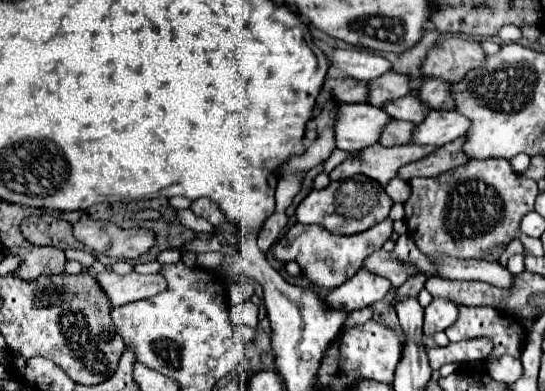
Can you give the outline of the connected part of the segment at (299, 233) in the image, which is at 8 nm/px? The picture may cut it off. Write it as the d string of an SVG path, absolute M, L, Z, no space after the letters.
M386 218L386 222L380 222L378 226L372 226L370 230L362 234L352 236L336 236L330 234L326 228L310 224L294 224L284 236L284 242L278 240L272 248L272 256L280 262L296 262L302 268L302 274L316 286L316 288L336 288L342 282L346 282L350 276L356 274L356 270L362 266L362 262L376 250L384 246L386 240L392 236L392 220Z

